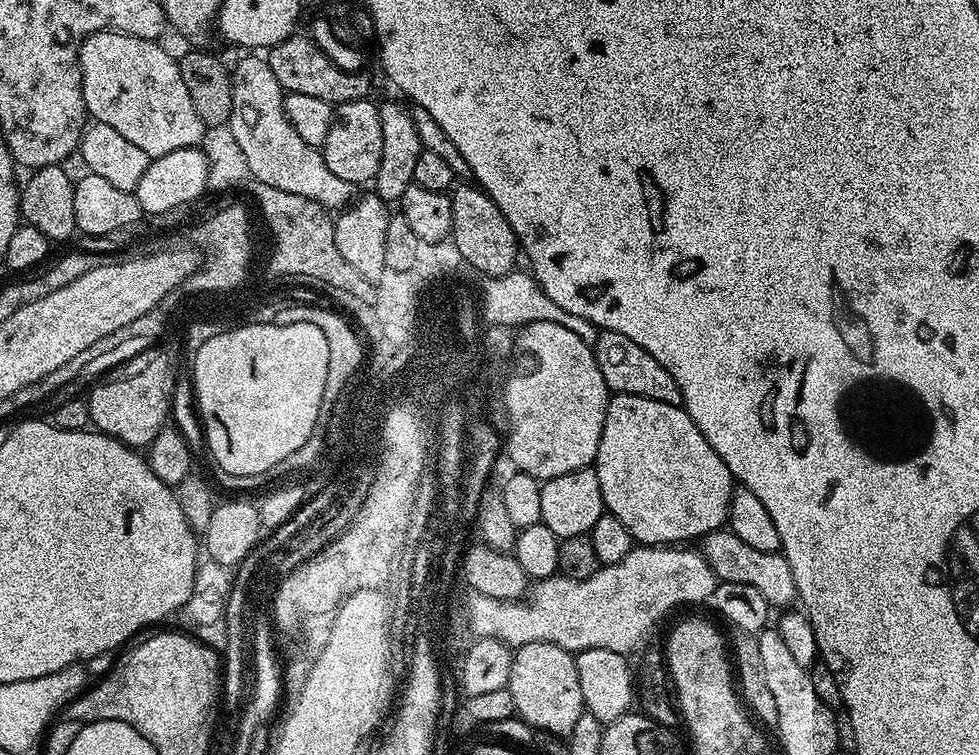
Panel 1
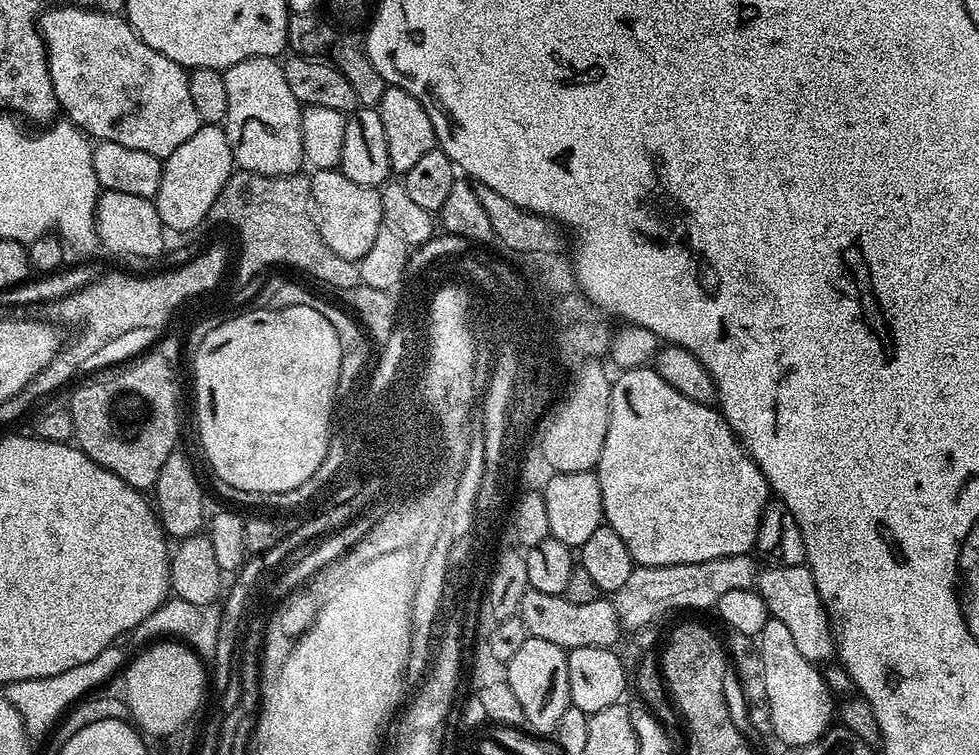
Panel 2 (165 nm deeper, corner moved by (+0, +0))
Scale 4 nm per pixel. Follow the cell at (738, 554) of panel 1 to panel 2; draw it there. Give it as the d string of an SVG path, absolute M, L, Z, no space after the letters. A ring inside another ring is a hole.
M804 564L768 566L765 569L757 575L754 588L766 602L769 617L782 622L782 626L790 630L790 638L794 638L794 646L798 646L802 658L817 666L831 661L836 656L836 637L832 634L828 612L818 594L818 586L814 586L810 570Z

